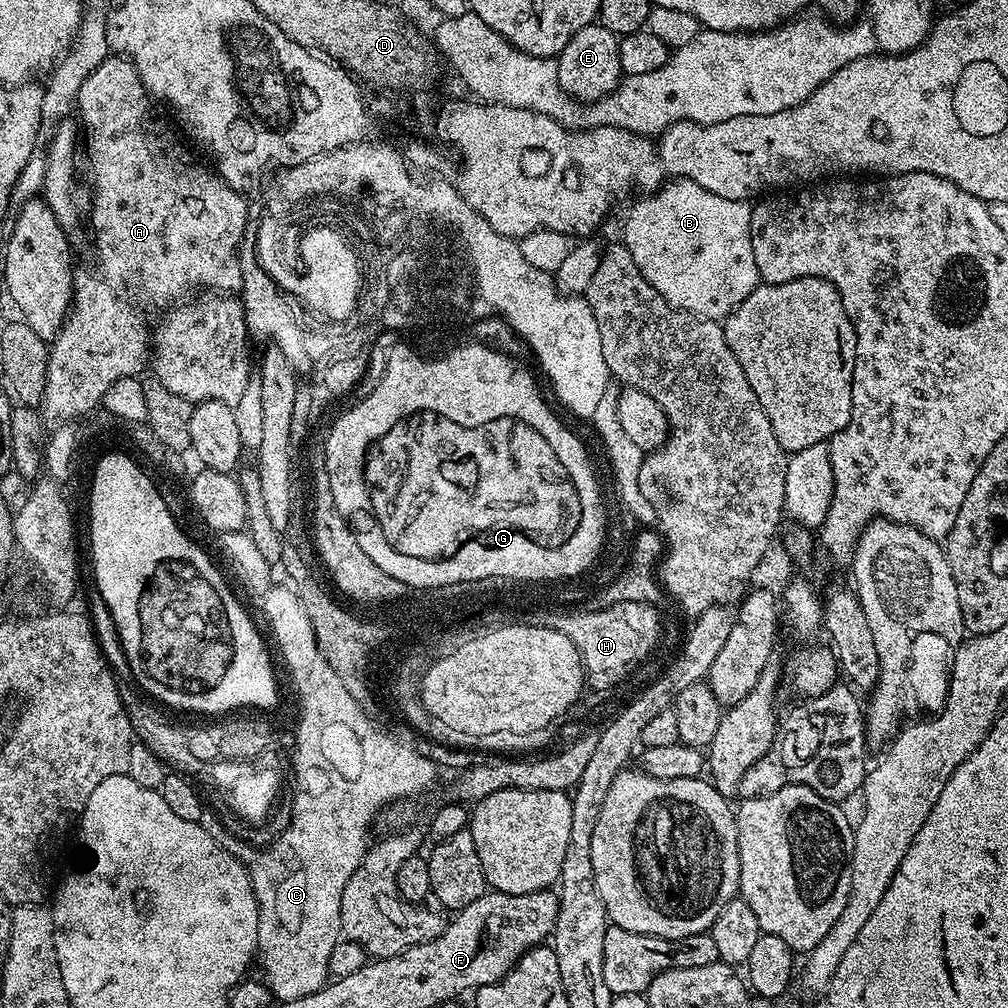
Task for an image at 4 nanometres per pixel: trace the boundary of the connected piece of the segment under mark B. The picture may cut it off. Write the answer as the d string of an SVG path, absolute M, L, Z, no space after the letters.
M687 178L673 179L671 182L665 183L658 191L645 195L640 199L644 200L638 201L629 210L628 217L624 220L624 237L622 237L622 243L624 247L630 250L634 262L638 266L638 270L646 278L646 282L650 282L650 286L654 286L654 290L658 290L660 299L667 302L672 308L682 312L689 312L695 316L701 316L707 320L723 321L761 283L760 275L754 262L754 250L752 249L753 205L746 200L731 200L730 198L715 196L710 190L698 186L693 180Z

